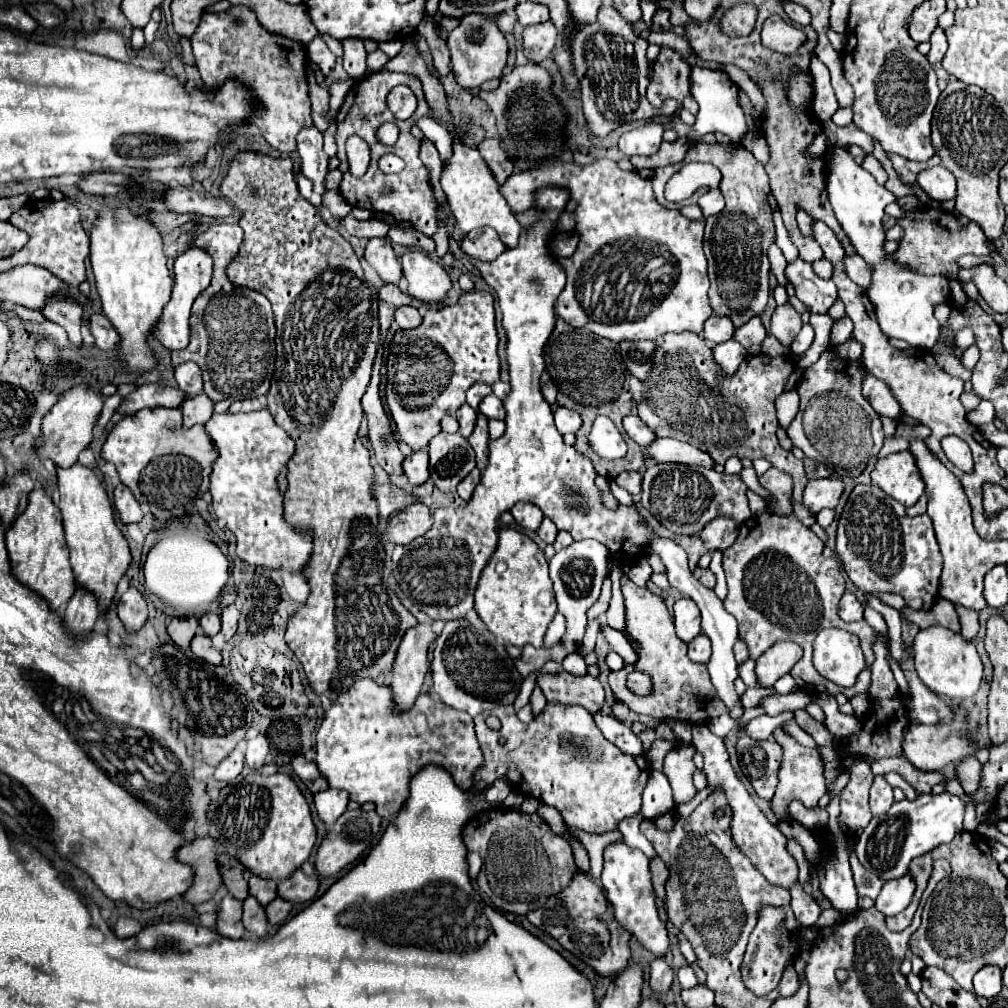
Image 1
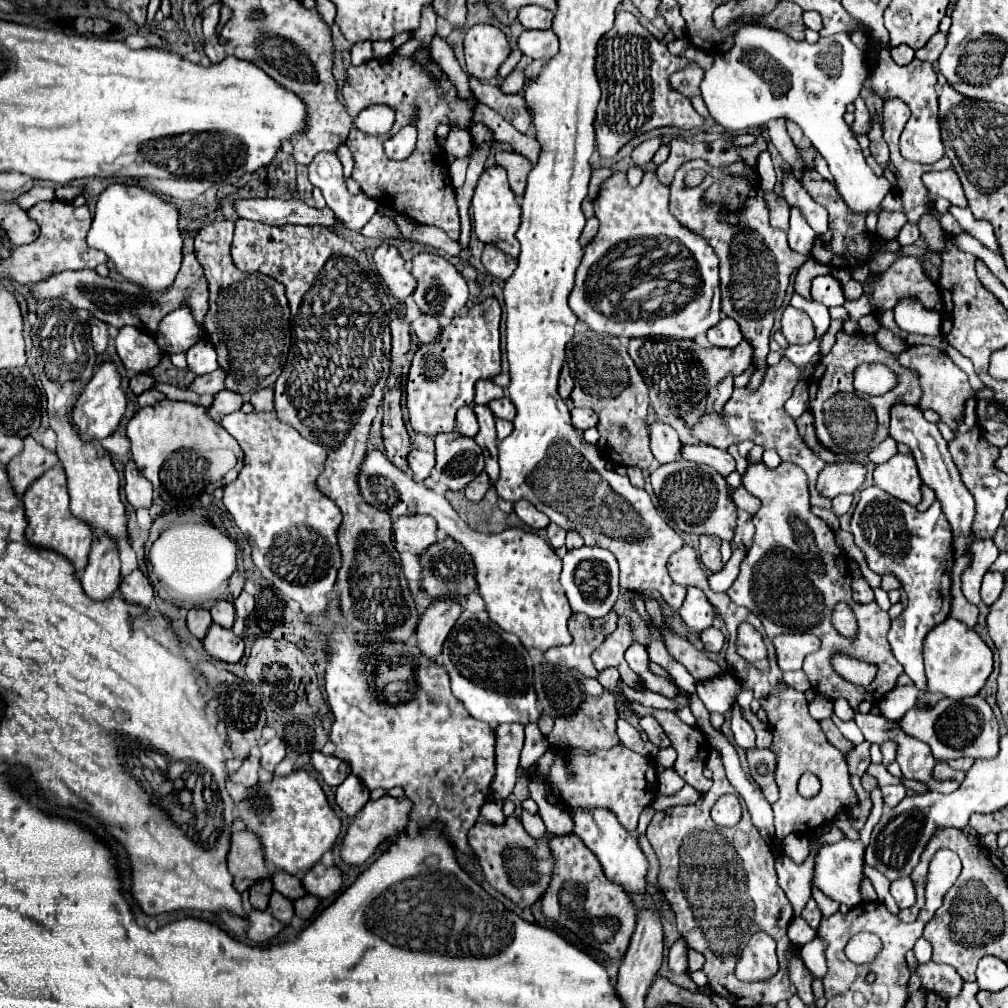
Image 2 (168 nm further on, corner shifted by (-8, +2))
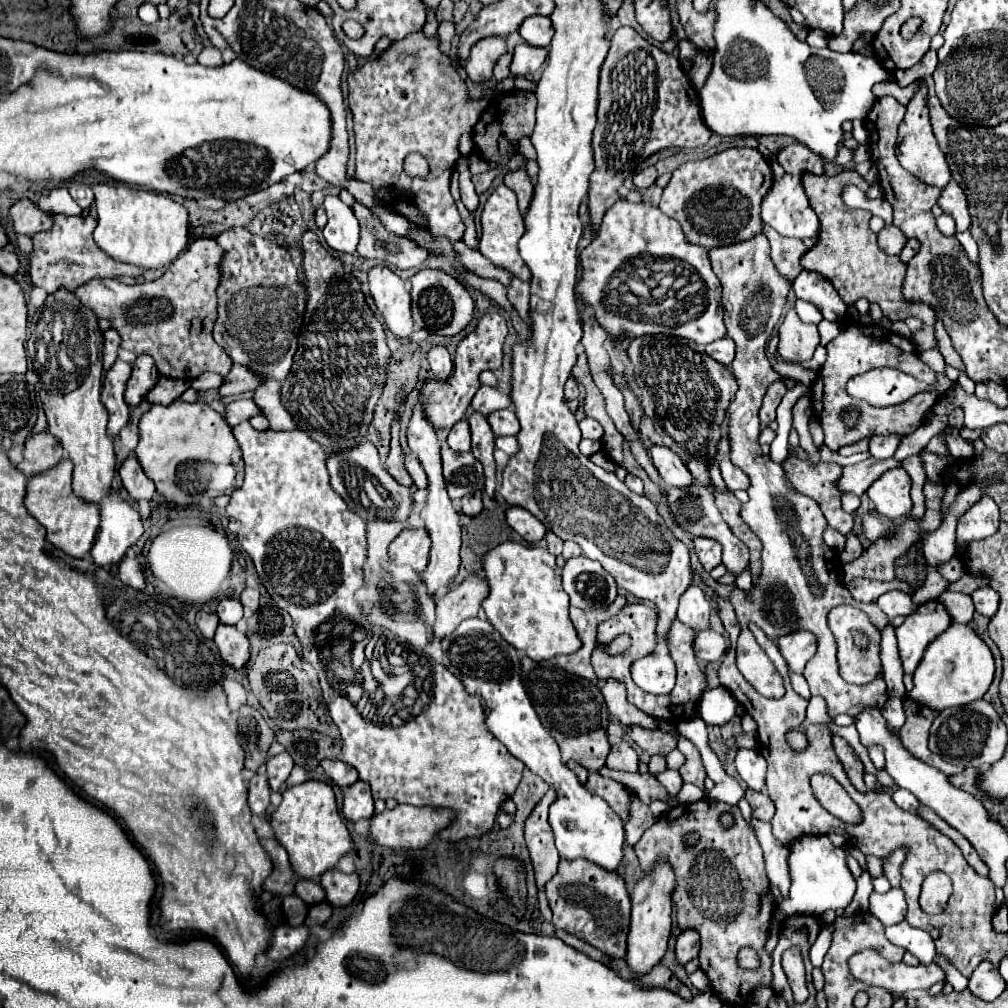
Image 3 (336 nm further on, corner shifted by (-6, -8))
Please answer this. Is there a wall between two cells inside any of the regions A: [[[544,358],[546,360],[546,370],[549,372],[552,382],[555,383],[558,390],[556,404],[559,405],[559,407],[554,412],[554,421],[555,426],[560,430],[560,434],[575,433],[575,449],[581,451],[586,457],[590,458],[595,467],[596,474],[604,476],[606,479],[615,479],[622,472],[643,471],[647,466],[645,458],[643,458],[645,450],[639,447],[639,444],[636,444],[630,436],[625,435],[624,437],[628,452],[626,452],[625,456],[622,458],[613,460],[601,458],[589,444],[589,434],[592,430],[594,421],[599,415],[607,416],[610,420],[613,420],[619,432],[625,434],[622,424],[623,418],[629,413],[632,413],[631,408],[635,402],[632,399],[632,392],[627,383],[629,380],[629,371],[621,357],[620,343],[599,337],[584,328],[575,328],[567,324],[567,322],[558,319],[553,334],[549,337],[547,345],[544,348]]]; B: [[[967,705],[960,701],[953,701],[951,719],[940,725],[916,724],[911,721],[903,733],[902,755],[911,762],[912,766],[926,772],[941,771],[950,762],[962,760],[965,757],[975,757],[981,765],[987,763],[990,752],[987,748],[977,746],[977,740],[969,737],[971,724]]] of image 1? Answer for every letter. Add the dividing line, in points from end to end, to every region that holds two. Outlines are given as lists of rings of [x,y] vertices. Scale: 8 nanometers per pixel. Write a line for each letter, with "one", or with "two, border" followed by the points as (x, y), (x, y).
A: two, border (559, 406), (573, 409), (580, 417), (581, 425), (575, 433)
B: one

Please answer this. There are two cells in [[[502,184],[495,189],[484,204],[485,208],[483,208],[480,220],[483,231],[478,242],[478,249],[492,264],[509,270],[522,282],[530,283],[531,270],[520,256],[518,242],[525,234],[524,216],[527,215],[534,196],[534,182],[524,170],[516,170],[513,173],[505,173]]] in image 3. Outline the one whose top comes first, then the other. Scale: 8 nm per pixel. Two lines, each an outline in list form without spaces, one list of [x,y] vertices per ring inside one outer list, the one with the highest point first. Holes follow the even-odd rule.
[[[516,170],[513,173],[505,173],[502,184],[517,195],[519,210],[523,217],[526,216],[534,196],[534,182],[530,180],[527,172]]]
[[[499,185],[493,194],[489,196],[484,206],[480,220],[483,231],[478,242],[479,251],[492,264],[509,270],[509,272],[514,274],[514,277],[519,278],[522,282],[530,283],[532,279],[531,270],[529,270],[527,263],[521,258],[518,249],[518,242],[525,234],[526,227],[524,217],[519,210],[517,195],[509,187]]]

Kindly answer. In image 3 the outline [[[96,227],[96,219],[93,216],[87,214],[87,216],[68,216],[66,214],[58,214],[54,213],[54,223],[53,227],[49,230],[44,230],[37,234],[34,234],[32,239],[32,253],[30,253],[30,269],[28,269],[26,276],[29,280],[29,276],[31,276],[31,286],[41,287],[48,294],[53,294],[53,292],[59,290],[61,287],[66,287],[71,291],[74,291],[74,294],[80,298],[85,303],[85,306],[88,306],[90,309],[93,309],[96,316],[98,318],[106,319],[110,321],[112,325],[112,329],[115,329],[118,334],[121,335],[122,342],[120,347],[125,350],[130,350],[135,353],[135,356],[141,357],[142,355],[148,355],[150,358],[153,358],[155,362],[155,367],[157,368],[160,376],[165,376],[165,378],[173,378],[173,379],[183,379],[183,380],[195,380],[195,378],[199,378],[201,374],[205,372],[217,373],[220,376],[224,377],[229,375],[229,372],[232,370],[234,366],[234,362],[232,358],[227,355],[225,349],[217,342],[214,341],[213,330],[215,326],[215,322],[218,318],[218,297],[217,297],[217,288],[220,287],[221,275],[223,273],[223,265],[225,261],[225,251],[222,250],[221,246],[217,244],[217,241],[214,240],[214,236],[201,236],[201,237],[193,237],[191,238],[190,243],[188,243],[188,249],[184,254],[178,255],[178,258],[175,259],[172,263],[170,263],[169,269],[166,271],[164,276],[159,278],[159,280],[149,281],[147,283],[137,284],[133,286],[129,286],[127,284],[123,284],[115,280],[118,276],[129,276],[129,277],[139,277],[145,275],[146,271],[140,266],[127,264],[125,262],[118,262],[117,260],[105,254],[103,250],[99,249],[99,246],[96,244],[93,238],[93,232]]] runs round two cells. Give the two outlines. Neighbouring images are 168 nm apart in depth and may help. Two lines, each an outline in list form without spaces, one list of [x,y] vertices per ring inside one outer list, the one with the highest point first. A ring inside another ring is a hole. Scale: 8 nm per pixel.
[[[54,213],[53,227],[49,230],[44,230],[34,234],[32,239],[32,253],[30,253],[30,269],[28,269],[26,276],[29,280],[31,276],[31,286],[41,287],[48,294],[59,290],[61,287],[66,287],[71,291],[86,285],[86,282],[98,279],[116,279],[118,276],[139,277],[145,275],[146,271],[140,266],[127,264],[125,262],[118,262],[117,260],[105,254],[103,250],[99,249],[93,238],[93,232],[96,227],[96,219],[87,214],[87,216],[68,216],[66,214]]]
[[[214,236],[193,237],[186,252],[178,255],[178,258],[170,263],[171,266],[159,280],[129,286],[115,279],[94,278],[77,288],[74,294],[85,306],[93,309],[98,318],[110,321],[112,329],[121,335],[121,348],[134,352],[137,357],[148,355],[153,358],[160,376],[190,381],[199,378],[205,372],[211,372],[224,377],[229,375],[234,362],[213,337],[218,318],[217,288],[220,287],[224,261],[225,251],[214,240]]]

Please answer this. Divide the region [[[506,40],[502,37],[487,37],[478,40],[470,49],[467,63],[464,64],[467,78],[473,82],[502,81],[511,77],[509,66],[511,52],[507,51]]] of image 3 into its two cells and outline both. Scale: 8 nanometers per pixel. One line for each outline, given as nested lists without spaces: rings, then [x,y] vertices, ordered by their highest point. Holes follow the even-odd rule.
[[[498,36],[478,40],[470,49],[469,58],[464,64],[467,78],[477,83],[491,82],[499,57],[508,52],[505,43],[506,40]]]
[[[505,52],[499,57],[497,64],[493,69],[493,82],[502,81],[504,78],[511,77],[509,66],[512,61],[511,52]]]

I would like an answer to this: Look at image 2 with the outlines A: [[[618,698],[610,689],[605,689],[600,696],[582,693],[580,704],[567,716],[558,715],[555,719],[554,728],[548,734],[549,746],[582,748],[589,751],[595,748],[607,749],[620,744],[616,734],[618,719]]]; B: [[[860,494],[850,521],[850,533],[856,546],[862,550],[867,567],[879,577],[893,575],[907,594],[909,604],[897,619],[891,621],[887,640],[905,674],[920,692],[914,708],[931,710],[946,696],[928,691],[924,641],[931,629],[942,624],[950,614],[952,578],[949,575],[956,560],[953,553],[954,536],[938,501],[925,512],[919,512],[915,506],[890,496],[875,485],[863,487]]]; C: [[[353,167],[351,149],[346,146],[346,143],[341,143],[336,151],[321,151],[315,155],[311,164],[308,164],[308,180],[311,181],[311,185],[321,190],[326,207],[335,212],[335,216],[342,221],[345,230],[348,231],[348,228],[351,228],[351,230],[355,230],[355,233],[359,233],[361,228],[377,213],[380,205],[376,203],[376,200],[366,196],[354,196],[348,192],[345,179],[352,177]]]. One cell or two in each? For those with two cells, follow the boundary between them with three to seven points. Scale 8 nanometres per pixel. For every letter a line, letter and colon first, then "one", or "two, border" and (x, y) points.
A: one
B: one
C: two, border (336, 150), (336, 156), (341, 162), (345, 177)

